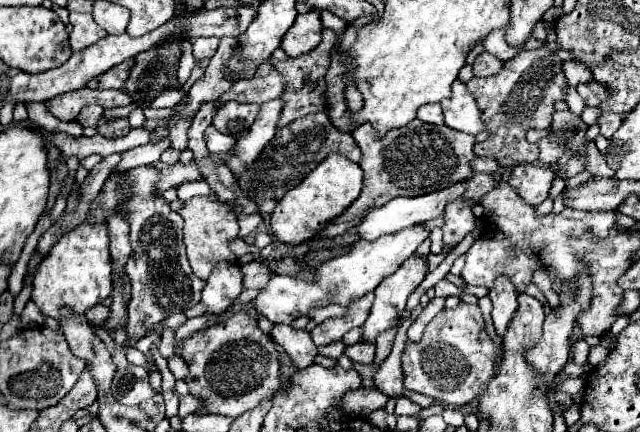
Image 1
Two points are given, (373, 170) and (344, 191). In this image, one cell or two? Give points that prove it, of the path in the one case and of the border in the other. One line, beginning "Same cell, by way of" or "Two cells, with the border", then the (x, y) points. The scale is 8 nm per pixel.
Two cells, with the border (318, 237), (332, 221), (335, 221), (342, 215), (360, 196), (363, 187), (363, 171), (358, 164)

